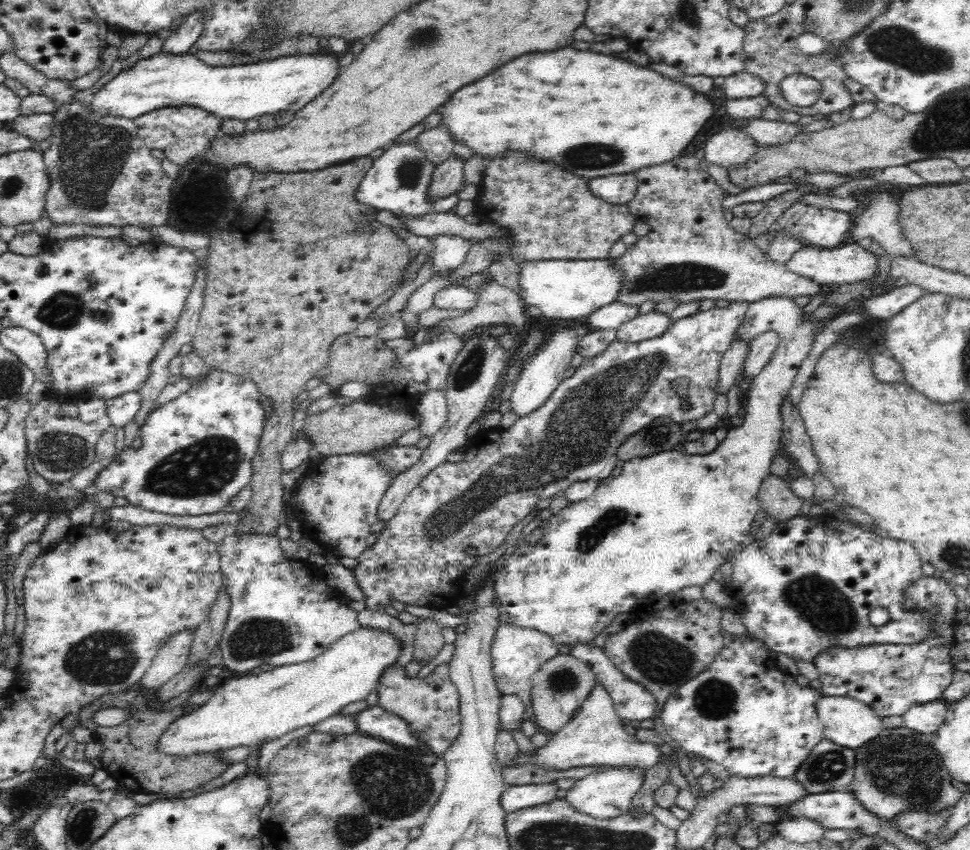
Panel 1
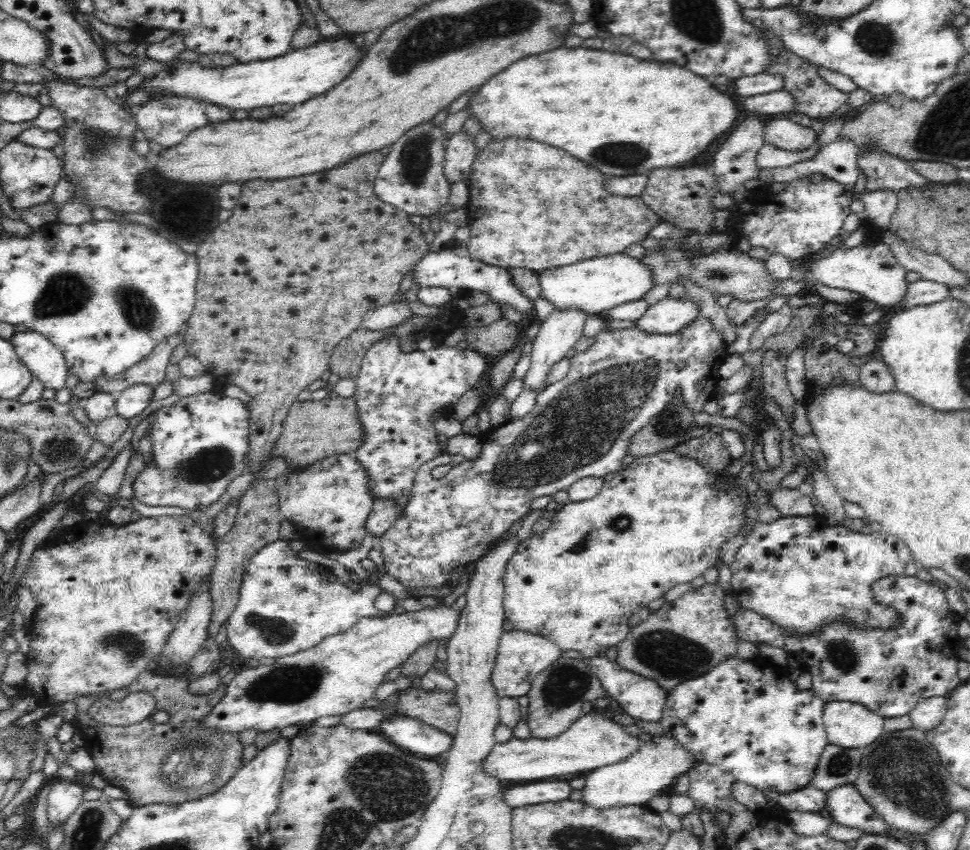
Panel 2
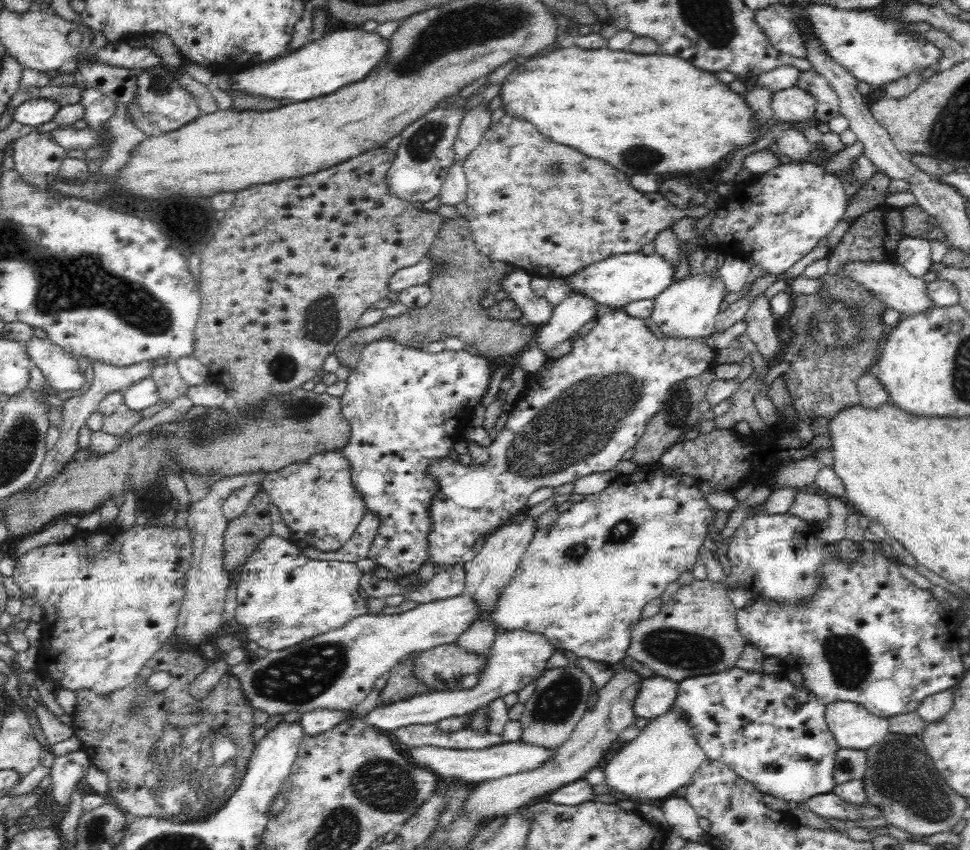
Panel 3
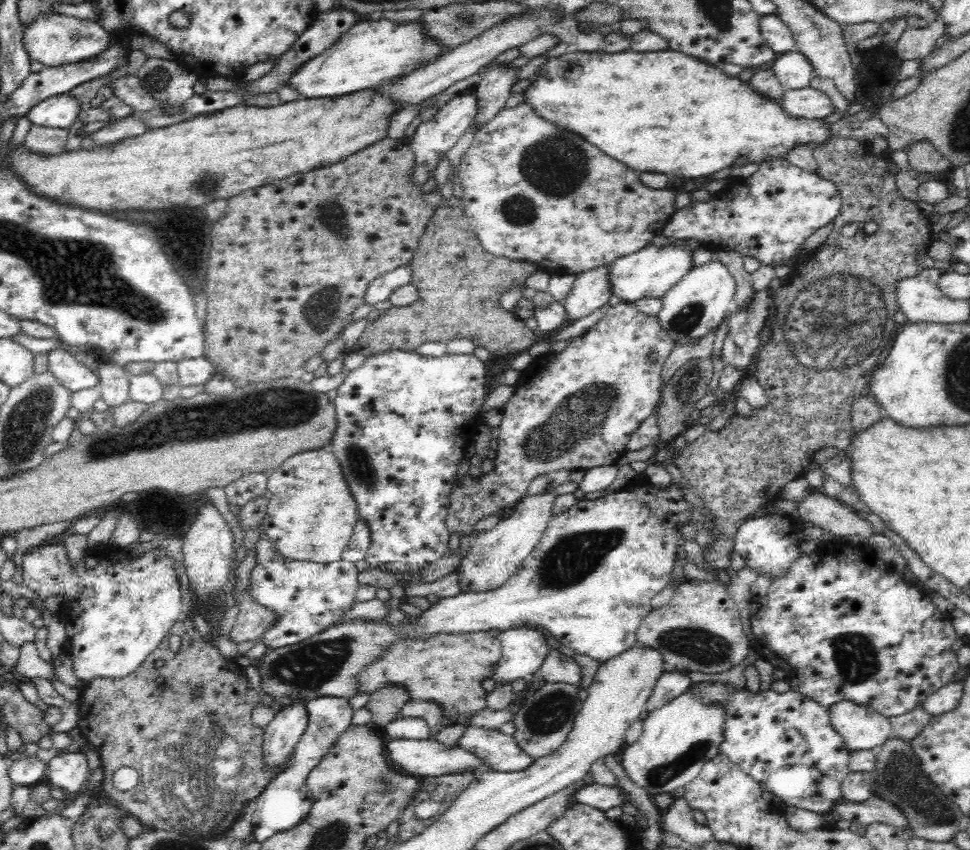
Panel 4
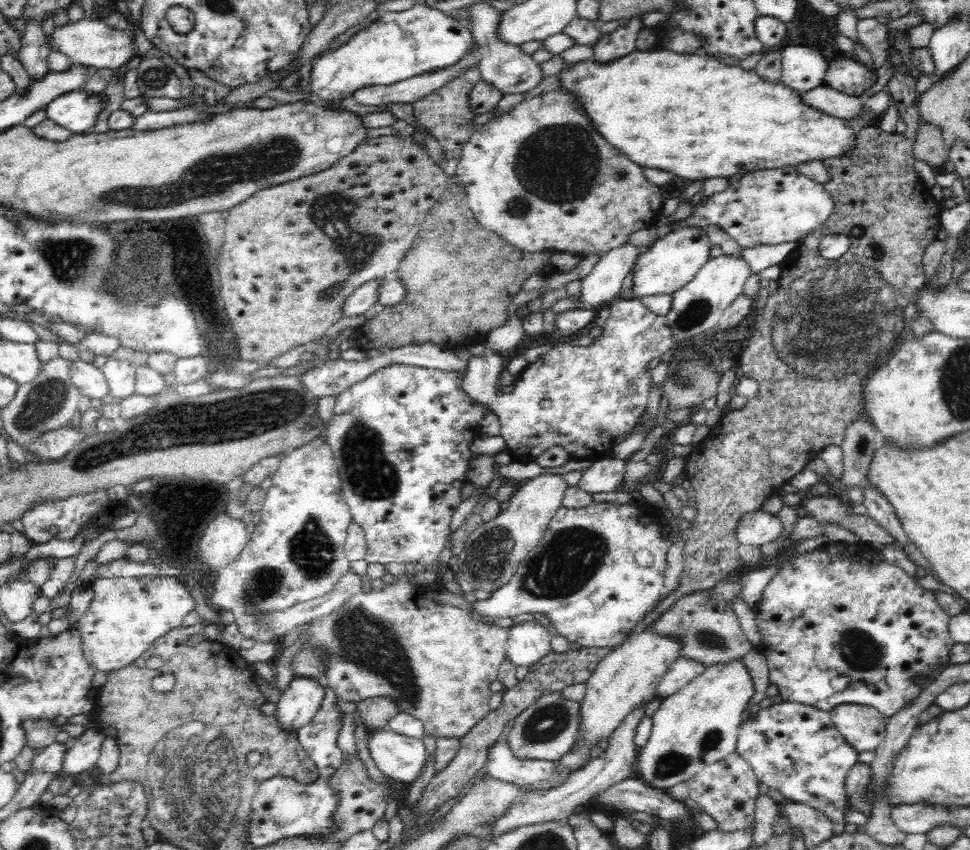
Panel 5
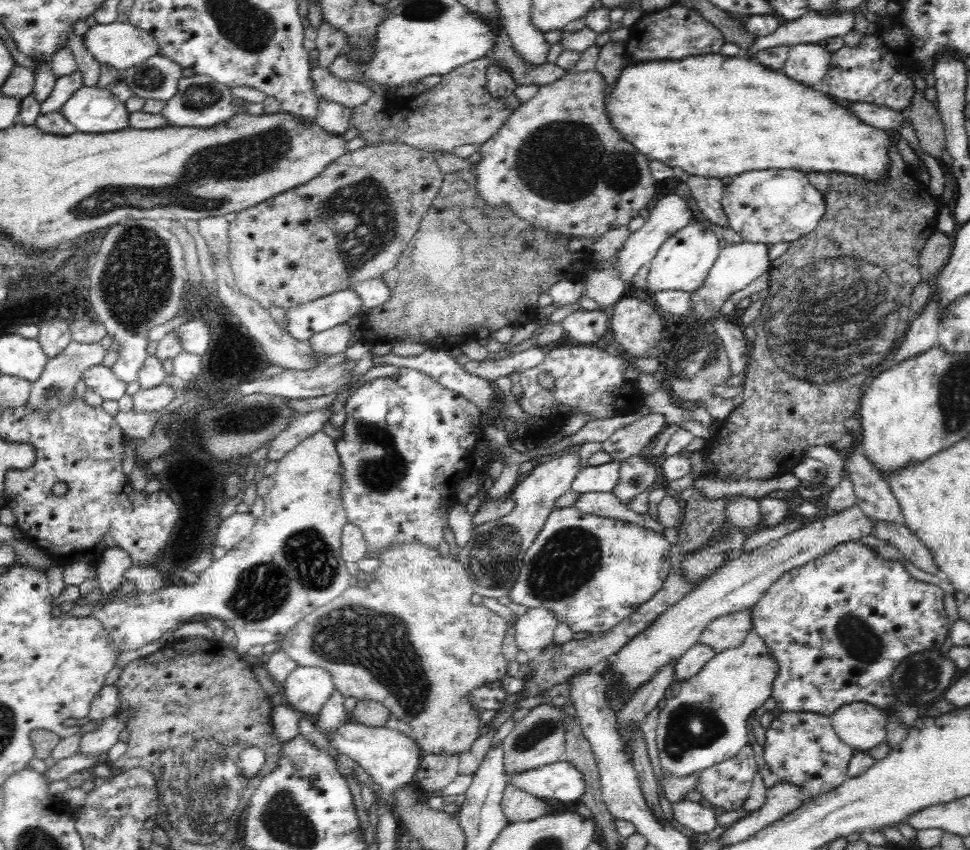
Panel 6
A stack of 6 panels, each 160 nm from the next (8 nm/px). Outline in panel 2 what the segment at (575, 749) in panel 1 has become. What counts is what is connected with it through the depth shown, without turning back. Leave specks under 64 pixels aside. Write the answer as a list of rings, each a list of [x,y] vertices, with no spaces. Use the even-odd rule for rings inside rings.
[[[591,706],[585,716],[578,718],[559,736],[548,739],[532,737],[528,740],[514,737],[508,743],[496,743],[484,761],[484,770],[501,781],[542,781],[554,779],[561,774],[591,771],[630,758],[642,742],[628,734],[625,726],[616,723],[605,714],[604,710]]]

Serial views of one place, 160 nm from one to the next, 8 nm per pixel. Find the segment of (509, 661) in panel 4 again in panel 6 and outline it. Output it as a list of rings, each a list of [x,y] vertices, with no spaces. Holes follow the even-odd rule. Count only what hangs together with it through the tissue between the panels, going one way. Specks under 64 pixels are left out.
[[[544,607],[531,608],[514,623],[514,642],[518,651],[532,656],[552,644],[557,625],[552,611]]]

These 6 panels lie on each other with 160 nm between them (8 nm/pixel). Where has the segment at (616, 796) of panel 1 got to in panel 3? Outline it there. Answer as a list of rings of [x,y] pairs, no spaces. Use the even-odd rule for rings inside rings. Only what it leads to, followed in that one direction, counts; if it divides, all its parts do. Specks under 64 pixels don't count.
[[[668,711],[656,720],[650,721],[641,730],[638,738],[624,746],[604,766],[604,782],[614,793],[633,799],[668,799],[673,797],[680,786],[684,786],[692,774],[706,760],[706,755],[694,740],[688,720],[676,711]]]

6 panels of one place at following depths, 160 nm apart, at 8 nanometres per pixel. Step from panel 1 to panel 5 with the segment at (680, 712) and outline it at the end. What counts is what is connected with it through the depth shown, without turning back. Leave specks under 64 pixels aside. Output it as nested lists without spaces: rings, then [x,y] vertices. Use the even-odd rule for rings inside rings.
[[[791,701],[774,702],[768,708],[761,708],[755,717],[741,722],[734,752],[752,767],[759,782],[766,784],[769,789],[780,791],[782,796],[792,802],[810,806],[825,814],[832,821],[833,832],[843,831],[847,823],[844,814],[848,810],[845,778],[848,771],[857,763],[858,753],[846,743],[844,736],[840,735],[832,723],[829,712]]]

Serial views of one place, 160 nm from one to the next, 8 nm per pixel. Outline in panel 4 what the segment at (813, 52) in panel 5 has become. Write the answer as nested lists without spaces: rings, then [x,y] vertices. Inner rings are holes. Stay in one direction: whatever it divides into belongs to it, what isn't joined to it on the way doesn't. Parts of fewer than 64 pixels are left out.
[[[797,50],[778,55],[769,67],[783,92],[808,86],[814,76],[812,65]]]

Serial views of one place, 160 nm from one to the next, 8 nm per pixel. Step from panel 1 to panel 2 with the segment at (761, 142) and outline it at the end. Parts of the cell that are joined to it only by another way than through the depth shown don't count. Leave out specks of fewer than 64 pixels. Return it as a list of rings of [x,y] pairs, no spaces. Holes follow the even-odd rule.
[[[787,115],[771,117],[764,123],[762,131],[765,144],[792,152],[810,148],[818,135],[812,127],[800,125],[792,116]]]

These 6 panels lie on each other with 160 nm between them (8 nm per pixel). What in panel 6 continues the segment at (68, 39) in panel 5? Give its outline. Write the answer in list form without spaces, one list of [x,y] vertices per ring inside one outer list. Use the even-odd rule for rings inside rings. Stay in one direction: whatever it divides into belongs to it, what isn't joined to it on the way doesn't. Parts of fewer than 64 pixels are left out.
[[[114,21],[110,24],[96,23],[96,25],[89,26],[88,30],[79,36],[86,50],[92,54],[92,57],[98,63],[112,66],[112,68],[118,71],[142,64],[150,56],[158,55],[158,50],[160,50],[154,37],[151,37],[142,29],[132,26],[130,22],[122,23]]]

